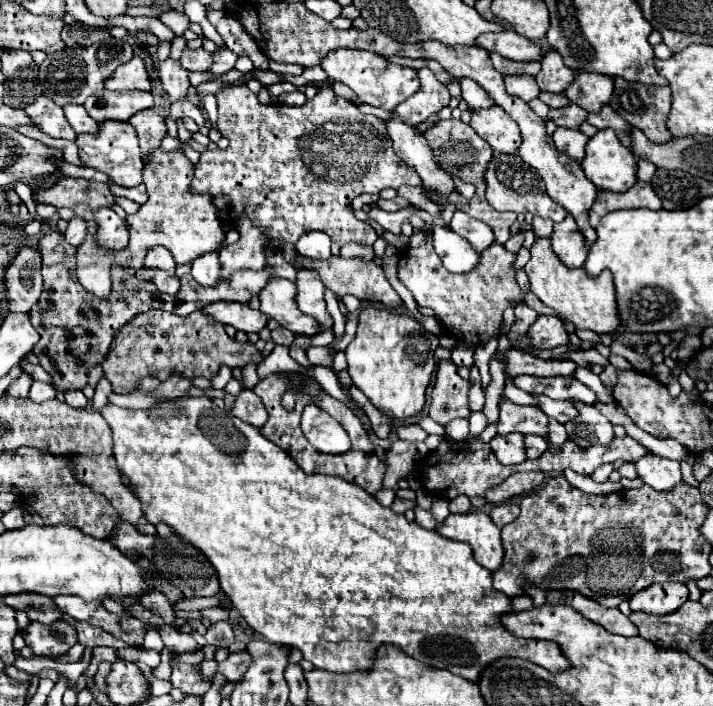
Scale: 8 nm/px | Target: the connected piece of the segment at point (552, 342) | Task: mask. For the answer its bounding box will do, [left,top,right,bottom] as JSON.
[528,316,568,350]

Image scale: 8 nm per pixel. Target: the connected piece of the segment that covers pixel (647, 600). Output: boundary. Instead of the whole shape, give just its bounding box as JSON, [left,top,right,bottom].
[630,584,688,616]

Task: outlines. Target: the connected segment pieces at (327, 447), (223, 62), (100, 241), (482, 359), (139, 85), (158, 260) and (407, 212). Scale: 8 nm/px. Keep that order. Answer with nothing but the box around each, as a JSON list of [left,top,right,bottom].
[[302,404,350,454],[210,48,238,76],[94,208,128,250],[474,322,504,388],[106,56,152,90],[142,246,176,276],[368,206,416,234]]

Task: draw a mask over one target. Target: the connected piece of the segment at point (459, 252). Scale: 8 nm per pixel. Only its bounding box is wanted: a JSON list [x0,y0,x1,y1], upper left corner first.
[434,226,480,274]

